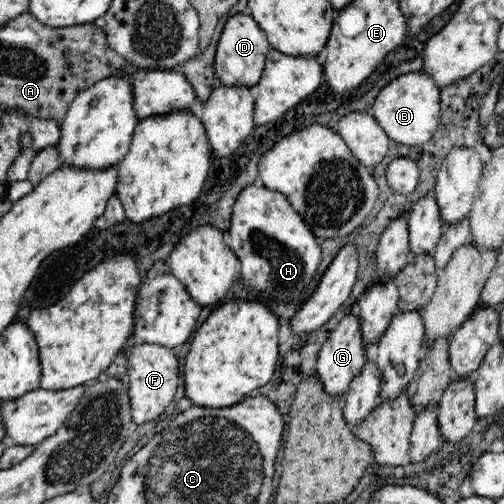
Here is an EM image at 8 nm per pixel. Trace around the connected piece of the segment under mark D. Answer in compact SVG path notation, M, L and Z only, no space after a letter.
M239 13L226 21L215 54L215 75L222 85L254 88L261 79L267 54L272 50L264 31L250 16Z

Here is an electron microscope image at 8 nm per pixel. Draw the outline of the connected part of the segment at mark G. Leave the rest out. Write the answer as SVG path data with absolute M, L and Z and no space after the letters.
M356 312L344 316L338 326L329 334L328 340L322 343L317 357L316 378L323 385L323 390L335 396L343 396L350 388L354 378L360 374L366 361L367 346L362 341L360 321Z

